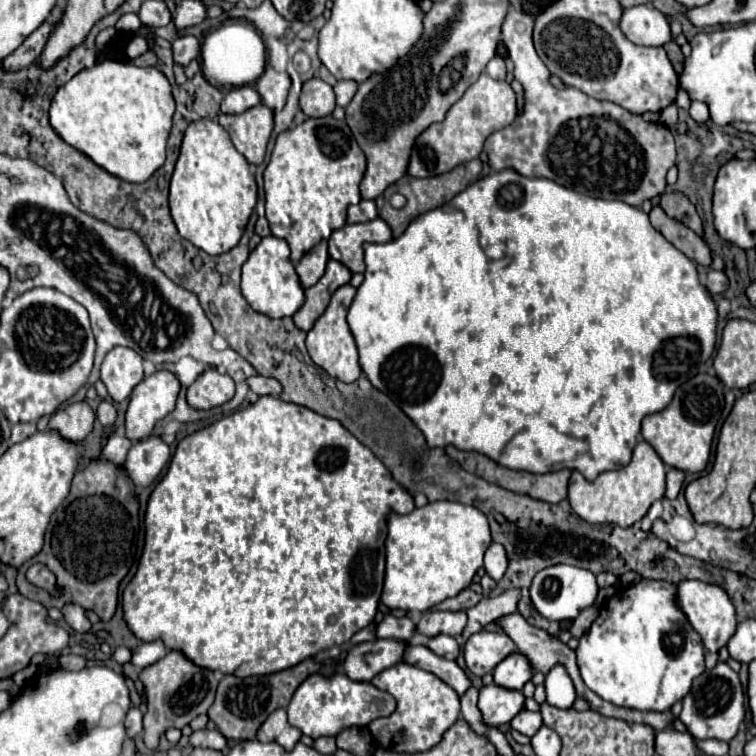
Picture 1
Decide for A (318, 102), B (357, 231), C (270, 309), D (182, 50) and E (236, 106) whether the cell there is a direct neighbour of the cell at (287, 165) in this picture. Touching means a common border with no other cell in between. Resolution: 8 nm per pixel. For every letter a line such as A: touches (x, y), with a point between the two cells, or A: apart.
A: touches (318, 117)
B: touches (336, 229)
C: touches (287, 244)
D: apart
E: apart

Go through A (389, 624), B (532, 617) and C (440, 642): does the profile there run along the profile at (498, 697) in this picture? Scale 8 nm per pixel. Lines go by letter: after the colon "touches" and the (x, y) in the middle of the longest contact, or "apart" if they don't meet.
A: apart
B: apart
C: apart

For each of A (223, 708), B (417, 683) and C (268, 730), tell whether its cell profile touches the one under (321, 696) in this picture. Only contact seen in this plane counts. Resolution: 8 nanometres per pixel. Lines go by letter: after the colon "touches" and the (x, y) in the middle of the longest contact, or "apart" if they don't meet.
A: touches (298, 686)
B: touches (390, 695)
C: touches (290, 724)

